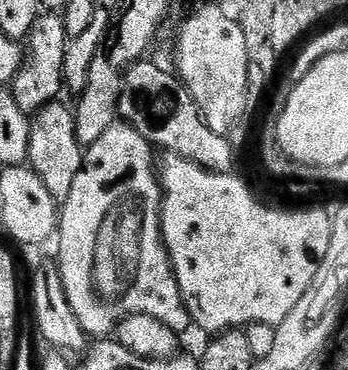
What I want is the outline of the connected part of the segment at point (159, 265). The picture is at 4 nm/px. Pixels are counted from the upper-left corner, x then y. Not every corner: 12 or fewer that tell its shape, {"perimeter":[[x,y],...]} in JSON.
{"perimeter":[[122,121],[61,203],[57,269],[81,329],[193,327],[152,143]]}

